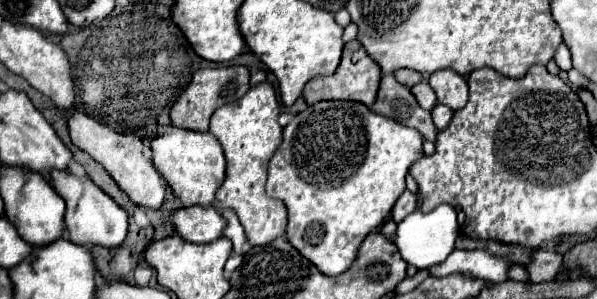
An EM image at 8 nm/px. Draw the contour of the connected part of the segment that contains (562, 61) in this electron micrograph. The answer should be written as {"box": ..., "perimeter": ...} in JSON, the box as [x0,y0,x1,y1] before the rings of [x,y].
{"box":[553,44,571,70],"perimeter":[[[561,44],[559,48],[557,48],[557,52],[555,52],[555,56],[553,56],[553,60],[557,62],[557,66],[561,68],[561,70],[571,70],[571,54],[569,54],[569,50],[567,50],[567,46],[565,44]]]}

